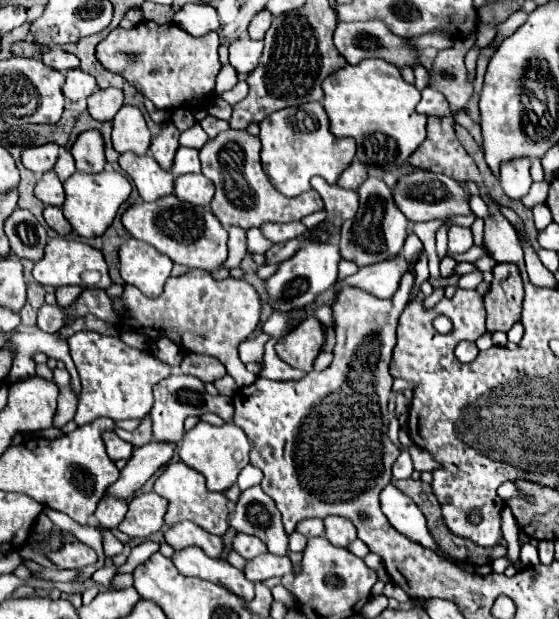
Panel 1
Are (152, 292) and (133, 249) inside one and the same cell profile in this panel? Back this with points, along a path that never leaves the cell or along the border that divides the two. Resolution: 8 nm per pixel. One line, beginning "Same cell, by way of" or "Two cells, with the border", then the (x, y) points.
Same cell, by way of (152, 273)

